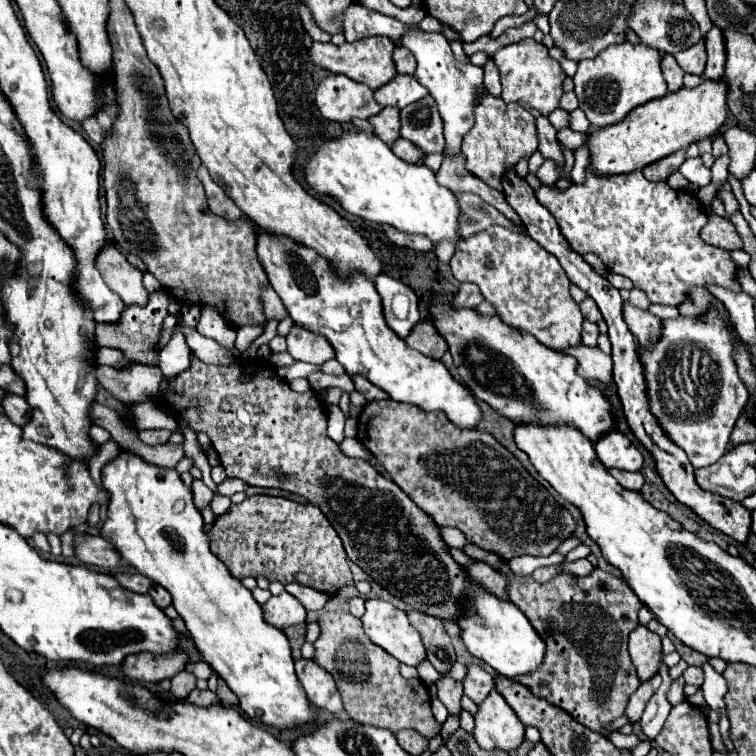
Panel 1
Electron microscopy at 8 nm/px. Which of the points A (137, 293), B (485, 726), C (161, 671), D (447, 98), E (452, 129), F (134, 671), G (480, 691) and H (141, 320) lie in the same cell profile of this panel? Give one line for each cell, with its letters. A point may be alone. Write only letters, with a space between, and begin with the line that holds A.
A
B
C F
D E
G
H

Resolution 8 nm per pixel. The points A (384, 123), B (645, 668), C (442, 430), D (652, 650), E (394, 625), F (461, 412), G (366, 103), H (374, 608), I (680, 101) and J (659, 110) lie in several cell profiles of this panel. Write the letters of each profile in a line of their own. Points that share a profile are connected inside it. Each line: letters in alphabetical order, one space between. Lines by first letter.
A
B D
C
E H
F
G
I J

